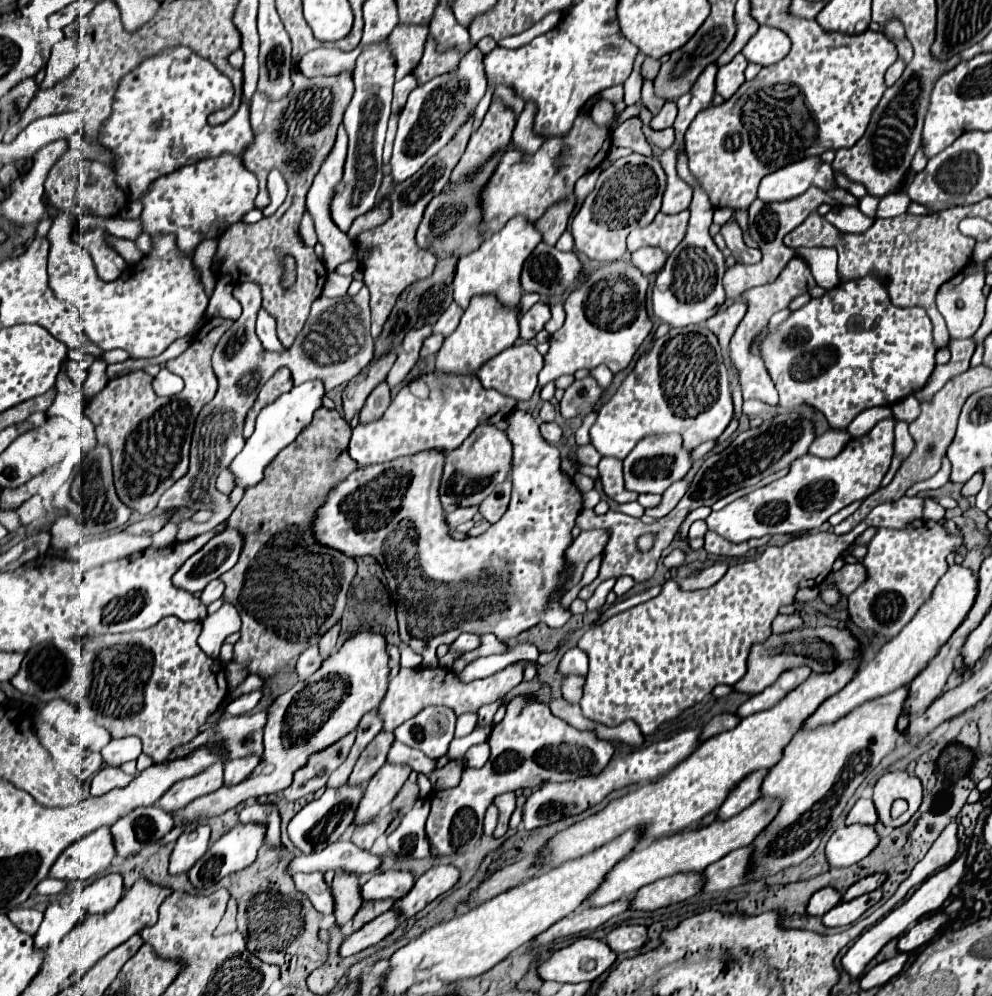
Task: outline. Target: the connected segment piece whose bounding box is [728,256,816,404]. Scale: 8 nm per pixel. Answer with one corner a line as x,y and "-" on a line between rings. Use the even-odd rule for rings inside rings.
794,256
774,282
764,284
764,286
756,286
756,288
751,288
742,294
742,298
748,304
748,310
746,310
746,316
742,318
742,322
738,324
738,328
736,328
736,332
734,332
732,340
730,340
728,352
730,352
730,362
732,362
732,366
738,372
738,380
740,380
740,386
742,386
744,400
746,398
758,398
758,400
762,400
766,404
776,404
778,402
778,394
776,394
774,382
772,382
772,378
768,374
768,368
766,368
762,356
752,352
752,346
754,346
756,336
766,330
768,320
770,320
770,316
774,312
788,308
788,304
794,298
816,286
816,281
811,274
809,266
806,266
806,264
804,266
796,266
796,264
804,264
804,262
798,256

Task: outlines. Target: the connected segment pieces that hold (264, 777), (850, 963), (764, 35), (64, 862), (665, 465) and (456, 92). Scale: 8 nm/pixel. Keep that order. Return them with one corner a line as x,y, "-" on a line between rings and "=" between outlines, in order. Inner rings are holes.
376,632
352,634
338,652
328,656
318,672
314,672
304,684
298,684
286,694
278,696
268,708
268,720
264,726
264,758
258,770
242,784
232,788
220,788
220,792
194,800
182,814
172,814
178,822
198,822
216,814
222,814
248,798
272,794
290,786
294,770
306,764
306,758
322,746
334,744
338,738
352,732
360,718
376,710
388,690
390,656
386,652
386,638
-
320,722
320,726
318,726
=
966,852
964,854
960,854
950,866
946,866
944,870
940,870
940,872
936,872
936,874
932,874
930,878
926,878
920,886
918,886
918,890
908,898
908,900
904,900
900,906
896,906
888,916
884,916
880,922
876,922
874,926
870,926
868,930
864,930
860,936
858,936
858,940
850,946
850,950
842,956
842,968
852,976
852,978
858,978
862,972
864,972
864,968
866,968
866,964
880,952
880,948
886,944
886,942
890,942
892,938
898,938
898,936
902,936
912,924
916,924
924,914
930,914
930,912
936,912
936,910
940,910
942,908
942,904
944,904
944,900
950,896
950,892
952,892
952,888
958,884
958,880
962,878
962,874
964,874
964,868
966,868
=
760,26
758,32
748,40
742,54
748,62
756,62
760,66
770,66
782,60
790,52
790,38
786,32
774,26
=
102,826
86,838
74,842
74,846
68,846
52,866
50,878
60,878
66,882
88,880
94,874
104,872
114,856
116,846
110,834
110,826
=
678,434
668,436
646,436
638,442
638,446
624,458
624,482
628,490
634,490
638,494
652,492
662,494
670,482
676,482
684,478
684,474
690,470
690,452
682,450
682,438
=
476,48
468,50
454,70
440,74
428,80
426,84
420,84
410,92
404,110
400,112
398,134
394,140
394,152
390,160
392,166
390,176
394,184
404,182
414,172
418,172
428,158
436,156
454,138
454,134
474,114
484,92
486,92
486,74
482,66
482,52

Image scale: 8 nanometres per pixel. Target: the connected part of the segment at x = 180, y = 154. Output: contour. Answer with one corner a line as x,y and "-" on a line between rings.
170,48
152,58
146,58
138,68
126,74
116,90
112,116
104,122
104,128
98,136
98,142
110,148
116,154
116,182
124,186
128,194
140,198
140,194
154,182
156,178
174,172
182,164
198,162
204,158
218,158
222,154
242,156
244,150
254,142
254,132
248,118
248,106
242,102
238,114
224,122
222,126
212,128
206,118
219,109
227,107
234,96
231,80
223,75
206,58
194,54
188,48

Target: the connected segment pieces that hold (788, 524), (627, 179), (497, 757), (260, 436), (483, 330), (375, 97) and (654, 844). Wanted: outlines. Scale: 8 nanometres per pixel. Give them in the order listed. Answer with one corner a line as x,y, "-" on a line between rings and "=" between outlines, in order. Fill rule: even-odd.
894,420
878,422
862,438
852,438
836,458
804,454
790,464
790,472
764,488
734,500
706,518
708,530
730,542
762,538
766,534
794,534
820,528
840,508
874,494
890,468
894,454
=
630,154
612,162
610,168
598,176
596,188
584,200
570,224
578,252
600,262
620,260
626,252
626,236
630,230
648,226
660,212
664,188
666,172
656,158
=
514,696
502,722
492,728
488,738
490,758
478,768
464,768
462,780
452,790
432,790
432,810
428,816
428,840
438,856
450,856
472,850
482,836
484,812
494,796
518,788
538,788
544,782
566,782
580,776
600,774
612,758
612,744
596,738
592,732
580,732
568,722
556,718
550,708
530,696
=
318,380
312,382
304,382
300,386
294,386
290,392
282,394
280,398
276,398
272,404
268,404
256,420
256,430
252,432
252,436
246,440
244,450
232,460
230,464
230,472
234,474
234,482
240,488
250,488
256,486
258,482
262,482
264,478
264,470
266,466
278,456
278,452
282,448
286,448
290,442
294,442
294,438
310,424
312,414
318,406
322,406
322,396
324,396
324,386
=
474,296
466,308
458,328
444,340
434,374
476,374
478,366
484,366
490,358
512,346
518,338
518,308
502,310
494,296
=
386,42
368,46
356,62
354,68
354,98
344,114
344,128
348,132
348,158
344,166
344,178
336,186
334,200
330,206
334,224
348,232
352,220
366,210
370,210
376,202
376,194
382,186
382,146
386,136
386,124
390,116
392,102
392,84
394,84
394,56
388,52
=
764,798
756,800
752,806
742,810
740,814
732,816
730,820
724,822
712,822
706,828
698,830
684,830
660,840
650,840
650,842
640,842
630,854
626,854
602,880
602,884
584,900
582,906
606,906
610,902
618,902
624,898
630,898
634,890
640,890
642,886
656,882
660,878
668,878
674,874
688,874
688,872
702,872
708,864
720,860
728,852
748,846
760,830
764,830
774,814
778,812
778,800

